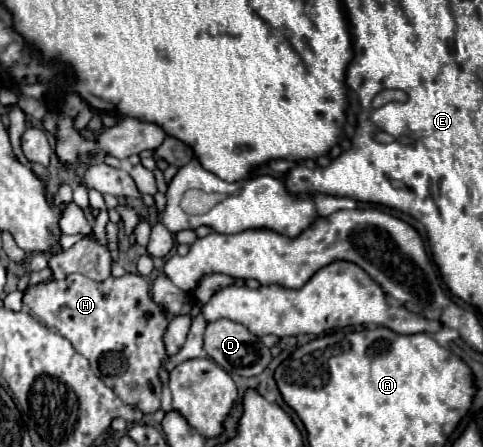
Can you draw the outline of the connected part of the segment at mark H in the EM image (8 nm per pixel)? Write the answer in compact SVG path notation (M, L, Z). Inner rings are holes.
M70 274L70 278L62 282L38 284L24 292L24 304L30 312L48 328L56 328L60 336L72 342L76 352L80 352L88 362L94 374L116 394L120 400L142 414L154 414L160 410L160 392L162 380L160 370L166 360L166 346L164 346L164 332L170 324L170 316L164 314L148 294L148 284L140 274L124 274L120 278L108 278L106 282L92 282L82 274Z

